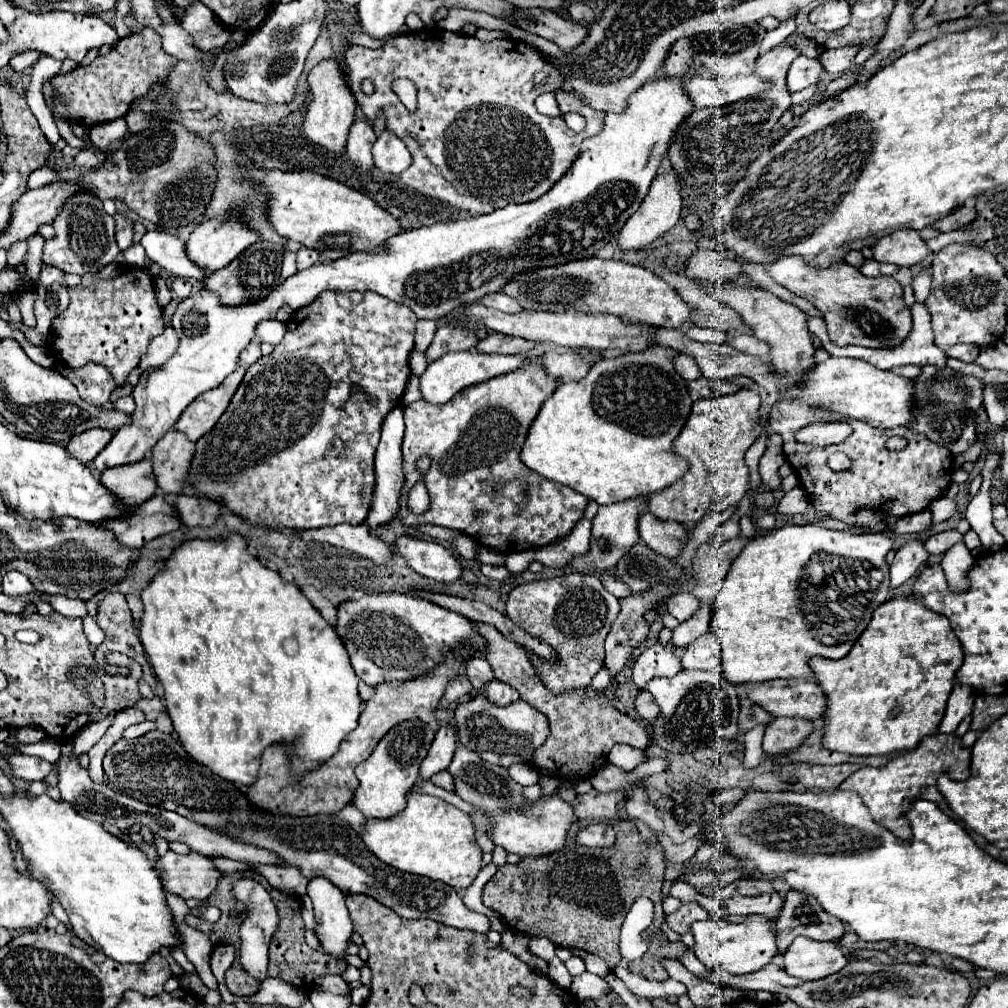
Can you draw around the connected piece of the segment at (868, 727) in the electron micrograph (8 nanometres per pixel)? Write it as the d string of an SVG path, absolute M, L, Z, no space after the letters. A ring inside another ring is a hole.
M897 594L881 604L861 638L853 644L853 650L841 660L829 660L815 656L809 660L815 670L817 684L823 688L827 706L821 716L823 738L829 750L837 750L853 756L891 756L899 752L915 750L921 738L933 734L945 714L945 704L953 688L955 670L963 662L963 650L953 634L949 620L941 614L927 610L919 600L909 594Z

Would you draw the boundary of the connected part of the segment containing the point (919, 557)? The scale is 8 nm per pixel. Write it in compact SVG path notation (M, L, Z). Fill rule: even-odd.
M907 540L895 554L895 560L891 564L891 588L901 586L905 580L909 580L925 562L927 562L927 550L923 548L921 540Z

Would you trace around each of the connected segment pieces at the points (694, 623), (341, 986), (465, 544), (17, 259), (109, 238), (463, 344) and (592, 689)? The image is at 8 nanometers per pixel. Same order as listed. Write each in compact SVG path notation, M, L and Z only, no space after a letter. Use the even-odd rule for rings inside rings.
M701 604L701 608L697 610L697 614L693 614L693 618L689 618L687 622L681 622L673 630L671 644L683 646L683 648L689 646L691 642L695 642L699 636L703 636L709 630L709 620L711 620L711 606Z
M321 976L317 978L317 988L333 994L349 994L351 988L341 976Z
M461 534L457 540L455 540L455 548L457 548L457 552L463 556L463 558L475 558L475 550L479 548L477 546L477 542L473 542L469 536L465 536L465 534Z
M17 242L17 244L13 244L13 246L7 250L7 260L9 260L9 264L11 264L11 266L21 264L21 262L23 262L23 254L25 254L25 250L27 250L27 244L25 244L25 242Z
M81 190L69 196L69 200L65 200L61 212L53 220L53 228L55 236L45 242L43 264L51 264L69 274L85 274L85 272L97 272L101 266L111 264L119 254L113 234L115 220L113 216L105 214L103 202L89 190Z
M439 326L435 332L435 338L431 342L431 346L425 350L425 358L429 362L449 354L449 352L463 352L463 350L471 350L475 348L479 342L477 334L473 330L467 330L463 326Z
M599 670L599 672L593 676L591 684L589 684L589 692L585 692L585 694L589 694L589 698L591 698L591 696L595 696L597 692L605 690L609 682L611 682L611 678L609 678L609 672L607 672L607 670Z

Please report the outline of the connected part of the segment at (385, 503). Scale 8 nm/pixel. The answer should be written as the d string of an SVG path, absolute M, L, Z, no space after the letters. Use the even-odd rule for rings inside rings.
M393 408L383 426L381 426L381 440L375 452L375 492L373 492L373 504L371 504L371 512L367 516L367 524L369 528L375 528L379 524L389 522L391 518L395 518L397 514L397 500L399 500L399 492L401 492L401 484L403 484L403 474L401 474L401 442L403 442L403 432L405 432L405 424L403 424L403 410L401 408Z

